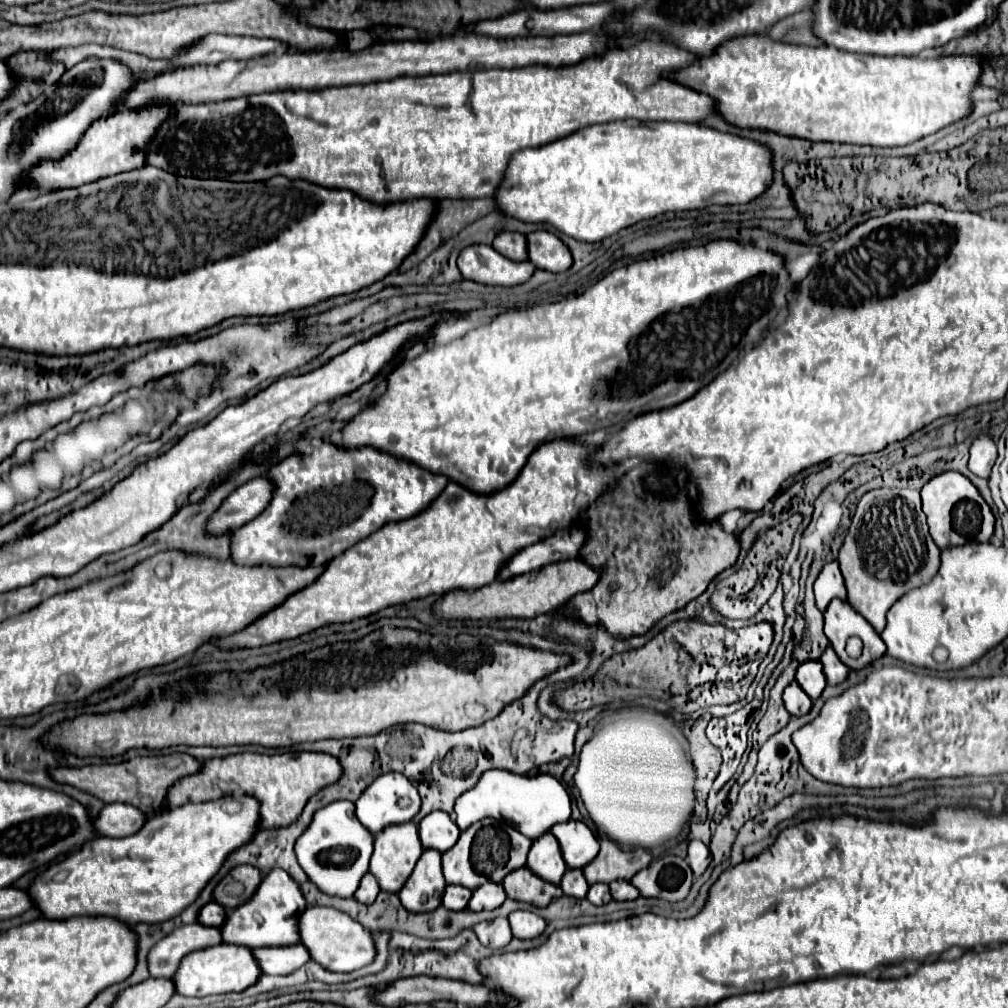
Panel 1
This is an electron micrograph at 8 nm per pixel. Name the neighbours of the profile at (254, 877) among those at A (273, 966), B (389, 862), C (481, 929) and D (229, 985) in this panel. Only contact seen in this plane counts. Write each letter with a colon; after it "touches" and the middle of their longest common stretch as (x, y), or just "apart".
A: apart
B: apart
C: apart
D: apart

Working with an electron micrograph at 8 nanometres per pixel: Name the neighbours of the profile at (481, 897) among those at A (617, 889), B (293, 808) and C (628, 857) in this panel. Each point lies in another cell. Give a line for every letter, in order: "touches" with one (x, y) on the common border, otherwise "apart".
A: apart
B: apart
C: apart

